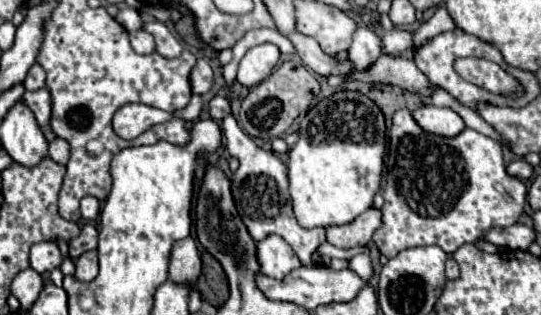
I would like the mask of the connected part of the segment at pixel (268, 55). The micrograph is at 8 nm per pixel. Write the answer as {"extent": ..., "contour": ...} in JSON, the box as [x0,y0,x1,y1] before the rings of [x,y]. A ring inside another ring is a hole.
{"extent":[237,43,279,87],"contour":[[[261,43],[245,53],[245,57],[239,63],[237,81],[245,87],[253,87],[261,83],[273,67],[279,63],[279,49],[273,43]]]}

